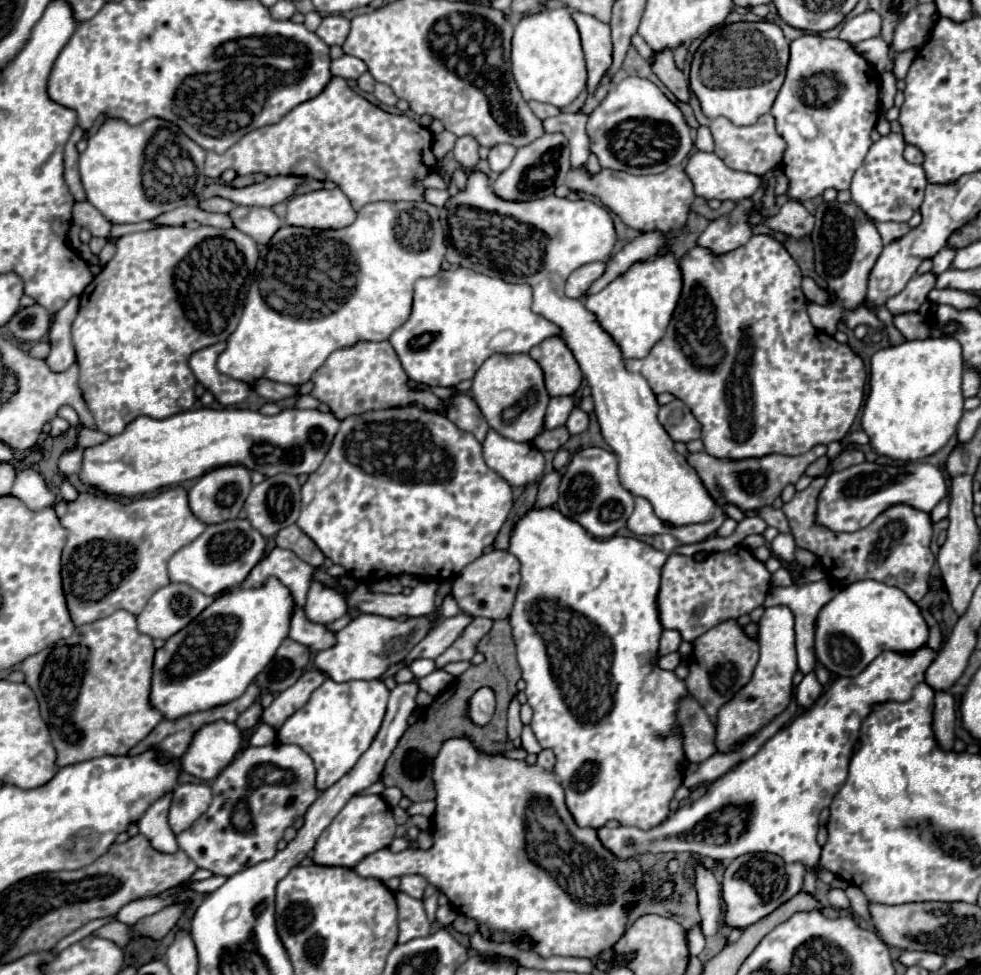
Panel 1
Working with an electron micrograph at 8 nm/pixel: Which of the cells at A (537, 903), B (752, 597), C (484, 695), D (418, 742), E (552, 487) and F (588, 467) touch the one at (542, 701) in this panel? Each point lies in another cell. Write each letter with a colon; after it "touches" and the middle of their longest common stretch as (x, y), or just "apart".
A: touches (567, 807)
B: touches (657, 593)
C: apart
D: touches (515, 647)
E: touches (544, 506)
F: touches (582, 526)

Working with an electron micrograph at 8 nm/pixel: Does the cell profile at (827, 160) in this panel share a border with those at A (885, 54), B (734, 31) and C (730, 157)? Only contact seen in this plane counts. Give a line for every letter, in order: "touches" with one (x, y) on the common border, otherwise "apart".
A: touches (866, 60)
B: touches (784, 78)
C: touches (780, 137)

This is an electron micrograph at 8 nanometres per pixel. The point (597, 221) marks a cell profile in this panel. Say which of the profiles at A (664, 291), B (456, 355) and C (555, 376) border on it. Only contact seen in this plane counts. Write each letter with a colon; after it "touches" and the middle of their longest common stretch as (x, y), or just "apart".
A: touches (604, 328)
B: touches (514, 283)
C: touches (573, 356)

